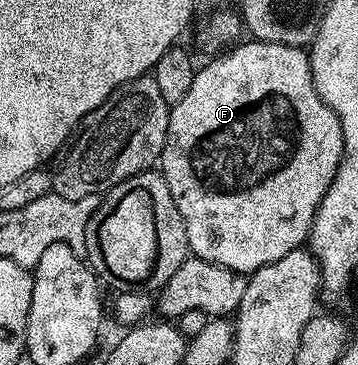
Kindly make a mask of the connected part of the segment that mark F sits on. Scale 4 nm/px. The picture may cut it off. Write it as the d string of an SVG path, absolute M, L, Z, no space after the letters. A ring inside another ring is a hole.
M245 40L216 55L205 67L202 65L193 78L191 88L187 88L187 96L172 103L167 140L161 153L159 169L165 175L167 188L171 188L171 196L175 200L175 208L179 208L179 216L183 216L190 251L196 257L208 262L238 272L252 272L279 260L279 256L287 256L287 252L298 249L308 239L309 230L313 227L313 217L317 215L317 209L331 180L335 180L335 172L341 163L342 150L341 121L313 86L308 53L299 46Z

